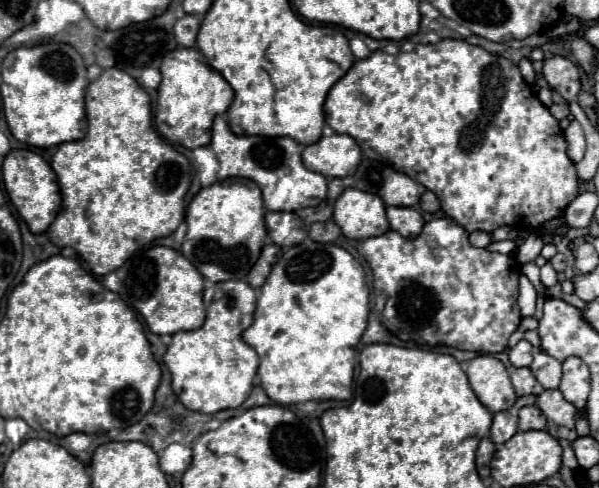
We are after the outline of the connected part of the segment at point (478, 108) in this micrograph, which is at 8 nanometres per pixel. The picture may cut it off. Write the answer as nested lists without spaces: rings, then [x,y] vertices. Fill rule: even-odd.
[[[441,39],[437,45],[419,43],[413,51],[397,55],[373,51],[371,57],[355,61],[331,87],[324,113],[326,124],[337,133],[355,137],[365,157],[383,161],[433,191],[445,215],[469,233],[479,229],[491,233],[501,225],[539,227],[579,195],[579,177],[567,155],[563,129],[523,81],[519,67],[461,39]]]

